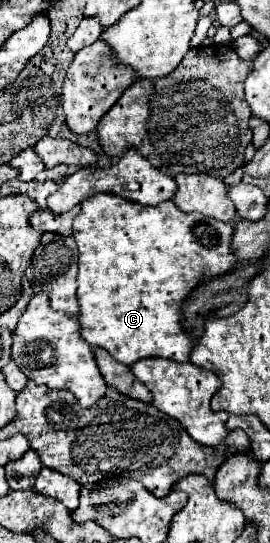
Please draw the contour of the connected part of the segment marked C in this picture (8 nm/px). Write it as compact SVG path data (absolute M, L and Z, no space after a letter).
M98 194L82 202L82 212L74 220L74 240L78 244L78 304L82 338L110 352L118 362L132 366L142 358L172 358L190 362L192 336L182 328L182 304L190 292L206 278L230 272L236 264L232 250L234 224L224 224L202 214L186 214L172 200L158 206L140 206L114 194Z

